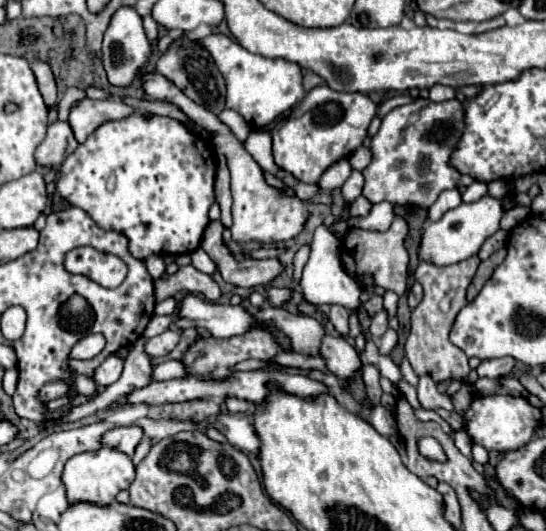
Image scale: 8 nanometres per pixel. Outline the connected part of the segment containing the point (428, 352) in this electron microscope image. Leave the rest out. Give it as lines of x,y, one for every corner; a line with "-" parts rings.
474,256
474,258
468,258
454,266
430,266
426,262
420,262
420,266
416,268
414,276
424,288
424,298
412,310
412,318
410,318
412,328
410,328
410,334
406,340
406,358
410,360
410,364
418,376
428,374
428,376
432,376
432,380
436,384
446,382
446,380
464,382
466,376
470,374
466,354
462,354
462,350
458,350
448,340
448,332
450,332
450,326
452,326
458,310
468,304
466,288
472,282
472,276
476,274
478,264
480,264
480,260
478,260
478,256

